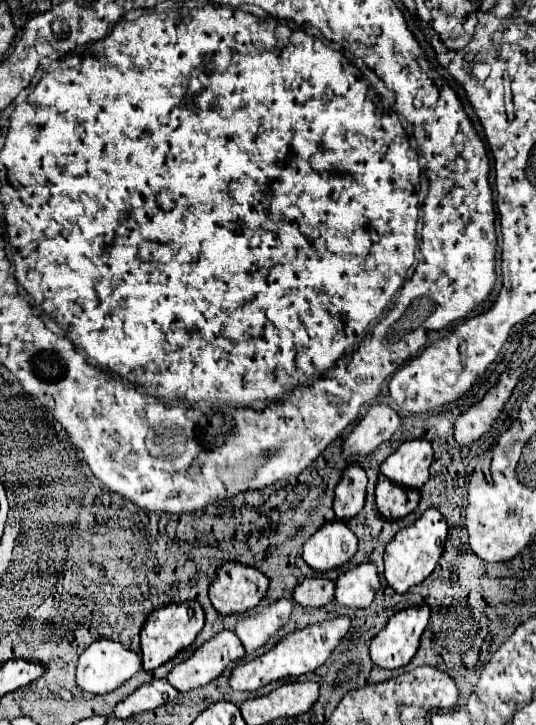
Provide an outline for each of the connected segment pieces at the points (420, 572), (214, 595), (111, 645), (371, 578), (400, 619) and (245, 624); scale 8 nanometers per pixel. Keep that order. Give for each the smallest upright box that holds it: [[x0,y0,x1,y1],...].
[[384,508,448,594],[208,562,270,614],[76,638,142,694],[336,562,380,608],[370,604,430,670],[236,598,292,654]]

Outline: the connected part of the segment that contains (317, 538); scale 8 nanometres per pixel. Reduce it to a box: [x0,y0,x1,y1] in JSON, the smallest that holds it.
[302,520,356,570]

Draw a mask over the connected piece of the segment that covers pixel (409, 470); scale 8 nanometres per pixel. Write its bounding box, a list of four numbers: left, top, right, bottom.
[380,440,432,488]

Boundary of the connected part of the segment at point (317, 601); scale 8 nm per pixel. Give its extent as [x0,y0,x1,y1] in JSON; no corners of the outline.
[292,576,334,608]

